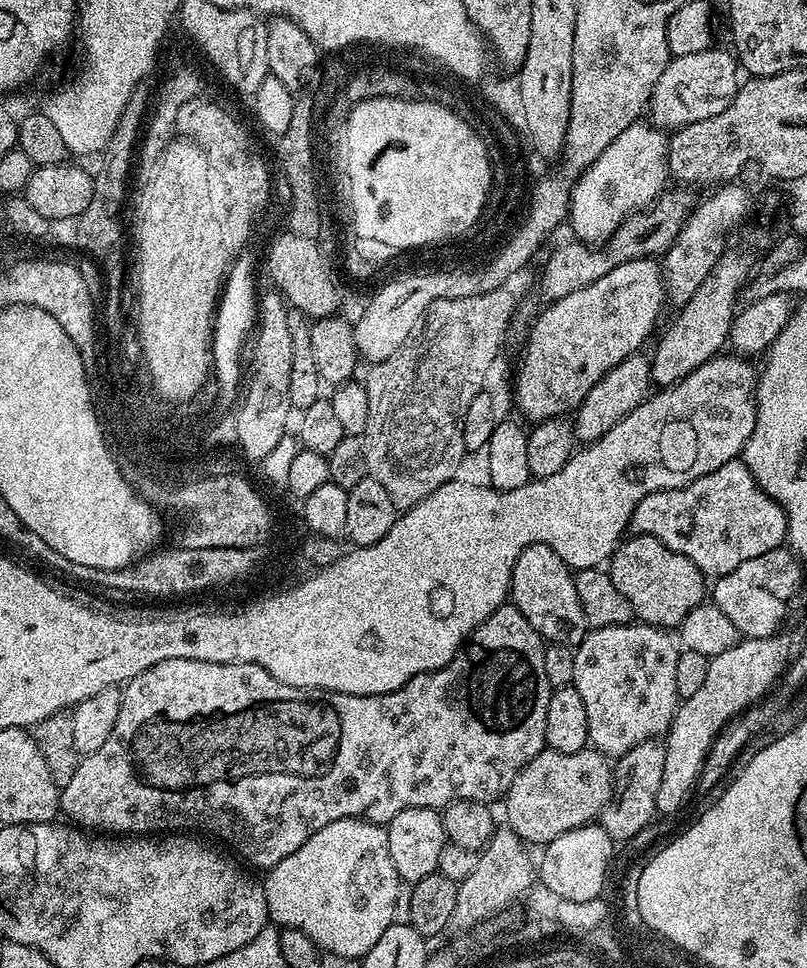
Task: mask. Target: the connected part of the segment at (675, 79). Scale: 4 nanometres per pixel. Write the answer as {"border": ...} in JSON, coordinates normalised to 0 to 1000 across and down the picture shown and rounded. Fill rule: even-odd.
{"border":[[[891,48],[870,52],[865,56],[833,58],[820,81],[808,90],[808,101],[800,112],[808,121],[807,127],[819,134],[849,132],[860,126],[875,126],[885,118],[895,118],[910,101],[914,90],[914,63],[906,53],[896,54]]]}

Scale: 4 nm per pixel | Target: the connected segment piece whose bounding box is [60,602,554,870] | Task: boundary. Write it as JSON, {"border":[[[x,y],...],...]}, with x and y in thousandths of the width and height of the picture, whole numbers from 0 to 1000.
{"border":[[[626,622],[580,656],[565,679],[553,689],[508,700],[508,705],[493,713],[467,719],[354,709],[354,705],[344,705],[344,700],[318,686],[245,684],[240,680],[211,680],[206,684],[196,684],[196,688],[186,688],[186,692],[152,708],[141,754],[136,754],[136,762],[131,762],[116,779],[100,784],[97,795],[92,795],[92,804],[87,804],[87,808],[74,815],[74,839],[84,842],[83,846],[90,852],[104,857],[120,855],[124,862],[208,862],[214,857],[244,855],[248,860],[259,860],[279,868],[315,896],[331,899],[344,895],[349,886],[359,886],[359,882],[364,882],[364,878],[369,878],[384,862],[399,857],[399,853],[409,853],[409,849],[415,847],[456,847],[461,851],[478,853],[501,835],[549,837],[564,826],[618,827],[639,801],[677,773],[677,729],[682,729],[686,713],[677,700],[675,668],[674,658],[665,655],[657,643],[652,643],[638,624]]]}

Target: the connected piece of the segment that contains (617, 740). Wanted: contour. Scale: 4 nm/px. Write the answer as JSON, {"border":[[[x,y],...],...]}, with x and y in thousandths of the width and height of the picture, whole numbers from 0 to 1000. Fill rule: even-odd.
{"border":[[[784,643],[782,645],[772,645],[771,647],[751,647],[750,649],[735,649],[730,651],[720,665],[714,666],[711,673],[711,700],[708,710],[716,713],[716,717],[721,721],[721,725],[726,728],[726,746],[729,747],[729,767],[737,776],[746,778],[751,783],[766,783],[771,779],[776,779],[781,775],[786,775],[786,771],[791,771],[802,764],[810,764],[822,761],[828,753],[833,751],[833,744],[838,740],[840,730],[840,708],[835,706],[835,696],[840,693],[840,665],[836,660],[833,661],[827,652],[820,649],[813,649],[809,645],[796,645]]]}

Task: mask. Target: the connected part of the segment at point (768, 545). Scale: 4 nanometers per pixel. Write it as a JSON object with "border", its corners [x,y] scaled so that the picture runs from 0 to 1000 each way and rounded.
{"border":[[[913,473],[844,504],[817,504],[810,510],[800,510],[800,514],[786,523],[781,545],[784,551],[815,556],[815,560],[830,568],[853,574],[874,596],[891,597],[914,589],[914,585],[929,581],[929,576],[954,572],[954,568],[968,565],[976,553],[976,536],[969,523],[937,501],[934,490],[929,490],[921,474]]]}

